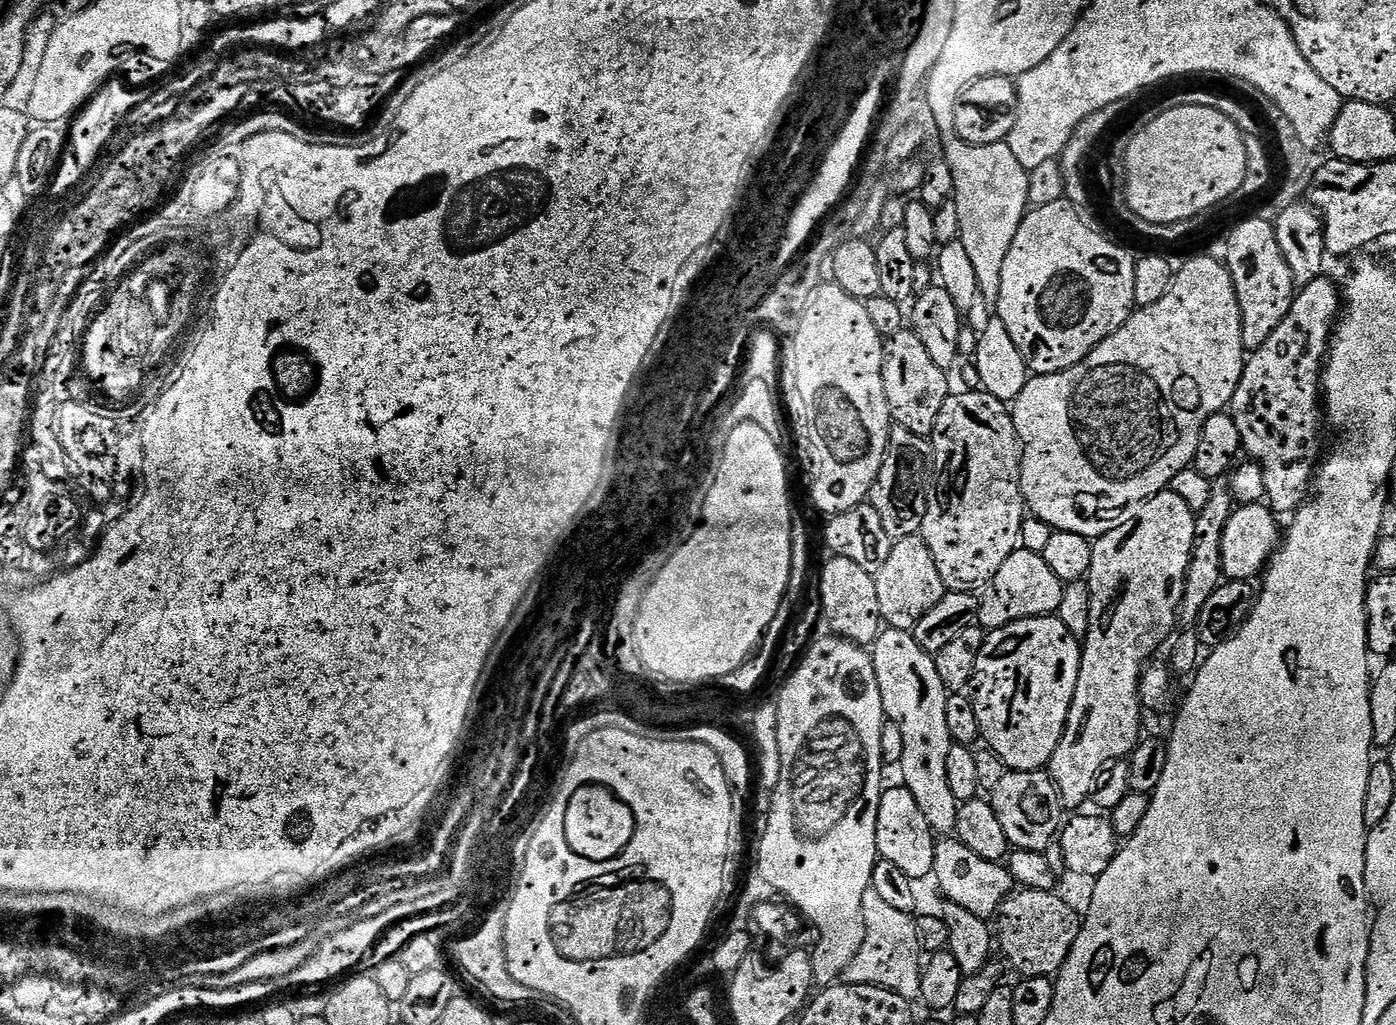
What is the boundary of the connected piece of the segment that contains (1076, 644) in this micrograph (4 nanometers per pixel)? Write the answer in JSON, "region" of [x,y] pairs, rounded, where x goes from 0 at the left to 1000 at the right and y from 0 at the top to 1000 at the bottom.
{"region":[[[756,599],[728,605],[706,620],[695,682],[704,725],[716,737],[720,750],[744,753],[753,741],[769,685],[774,635],[774,625]]]}

